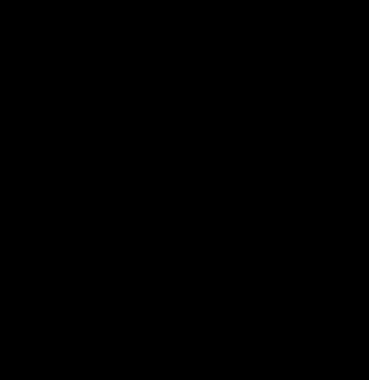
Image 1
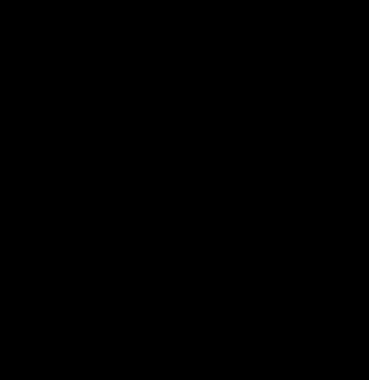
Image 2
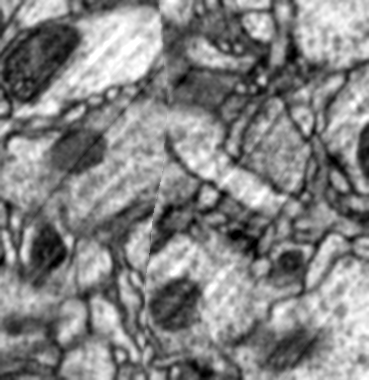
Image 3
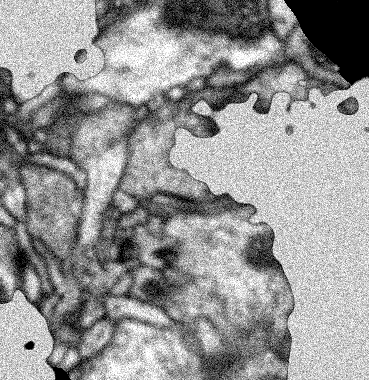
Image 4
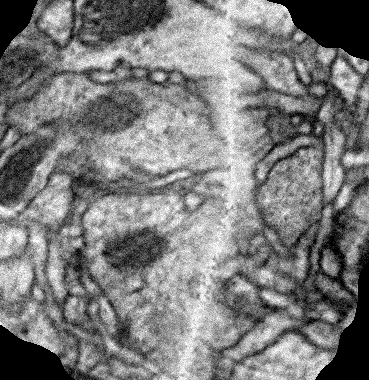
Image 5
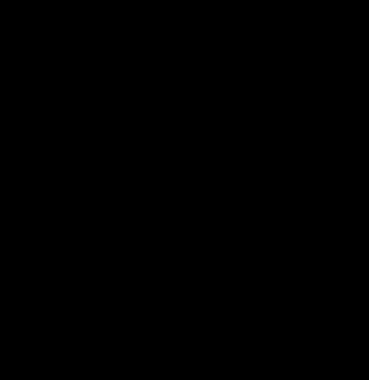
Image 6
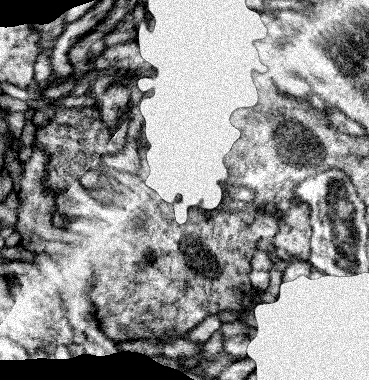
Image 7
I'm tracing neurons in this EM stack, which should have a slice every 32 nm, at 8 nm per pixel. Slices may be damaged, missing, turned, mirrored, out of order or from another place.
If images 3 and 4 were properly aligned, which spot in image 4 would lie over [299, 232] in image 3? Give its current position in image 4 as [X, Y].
[124, 274]

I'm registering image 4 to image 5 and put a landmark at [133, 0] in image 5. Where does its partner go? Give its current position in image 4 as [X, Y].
[198, 3]

